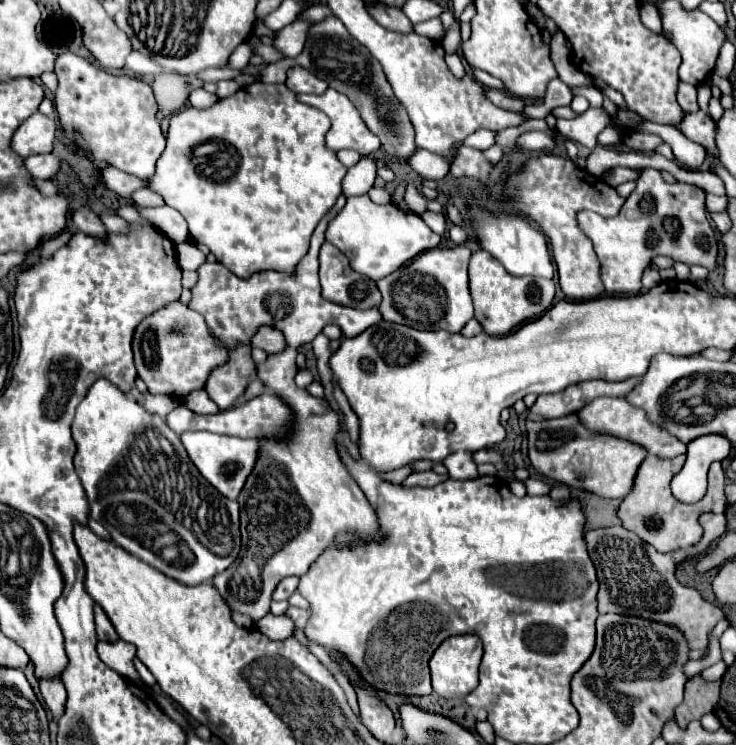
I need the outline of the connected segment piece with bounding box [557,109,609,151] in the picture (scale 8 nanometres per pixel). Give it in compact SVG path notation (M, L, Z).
M587 109L577 119L557 119L557 129L561 135L567 135L571 139L581 141L591 151L595 149L595 135L599 135L609 123L609 117L603 109Z

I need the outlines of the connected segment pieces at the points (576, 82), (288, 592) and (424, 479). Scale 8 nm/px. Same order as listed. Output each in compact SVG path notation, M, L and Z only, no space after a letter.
M561 30L551 35L551 58L559 79L569 87L591 87L595 85L589 75L583 75L571 61L569 43Z
M285 577L277 589L273 591L273 601L283 601L283 599L289 599L293 595L293 591L297 589L299 585L299 577Z
M423 471L423 473L411 473L401 485L403 487L415 487L415 485L421 485L421 487L433 487L433 485L439 485L447 479L447 475L437 475L433 471Z

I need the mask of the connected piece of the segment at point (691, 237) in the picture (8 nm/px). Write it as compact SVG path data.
M657 169L641 171L635 191L625 199L617 217L605 219L597 213L583 210L577 213L577 223L579 223L579 229L591 239L595 253L601 261L603 285L605 285L607 295L619 295L619 297L637 295L641 291L641 277L645 269L651 267L651 261L657 255L673 257L675 261L681 261L687 265L703 265L709 271L715 267L715 261L717 261L717 239L707 221L705 191L687 183L673 183L673 185L665 183Z

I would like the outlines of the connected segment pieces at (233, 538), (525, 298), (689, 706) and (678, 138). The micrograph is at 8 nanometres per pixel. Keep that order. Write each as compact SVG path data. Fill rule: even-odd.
M101 377L89 387L85 399L79 403L73 425L71 425L71 433L77 445L75 469L87 493L91 517L109 531L111 539L117 545L121 545L125 551L139 557L141 561L149 563L151 567L157 567L167 577L185 585L199 585L199 583L211 581L217 573L225 571L237 559L239 547L241 547L239 503L223 497L219 491L215 491L215 487L211 487L211 483L207 483L199 475L197 467L187 457L187 451L181 445L179 435L167 427L163 417L147 413L143 405L139 405L119 387L111 385L107 379ZM149 429L157 429L161 433L159 455L151 451L151 445L147 445L145 449L143 441L145 441L145 431ZM197 501L205 501L205 515L199 513ZM163 533L177 533L177 537L183 541L185 547L181 549L165 547L159 553L155 553L153 541L159 541L159 535L163 537Z
M485 249L475 251L471 257L469 291L475 305L475 319L481 323L483 331L489 335L507 335L515 327L523 325L525 321L539 317L551 307L555 297L553 281L535 279L535 277L513 277Z
M701 675L685 683L685 701L677 707L677 721L685 729L689 719L701 719L712 712L720 699L720 681L705 681Z
M641 121L641 125L637 127L637 131L641 133L655 133L659 135L667 145L671 145L675 161L681 163L687 169L699 169L705 161L705 147L687 139L683 133L677 131L677 127L671 125L655 125L651 121Z

